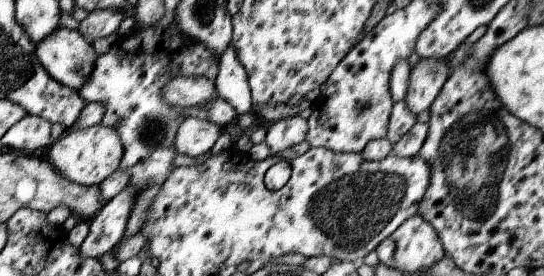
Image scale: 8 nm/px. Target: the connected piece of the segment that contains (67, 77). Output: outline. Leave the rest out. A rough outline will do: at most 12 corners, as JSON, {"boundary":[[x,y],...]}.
{"boundary":[[62,26],[37,44],[37,57],[62,86],[80,90],[97,55]]}

